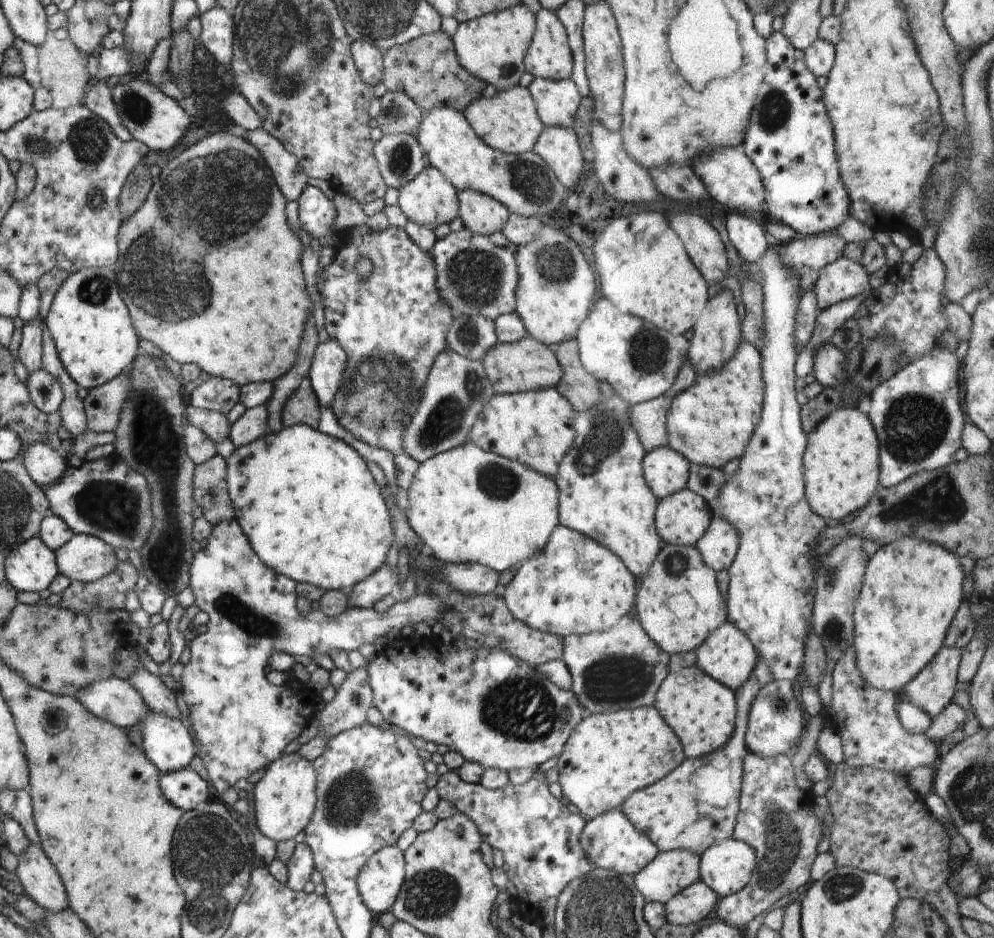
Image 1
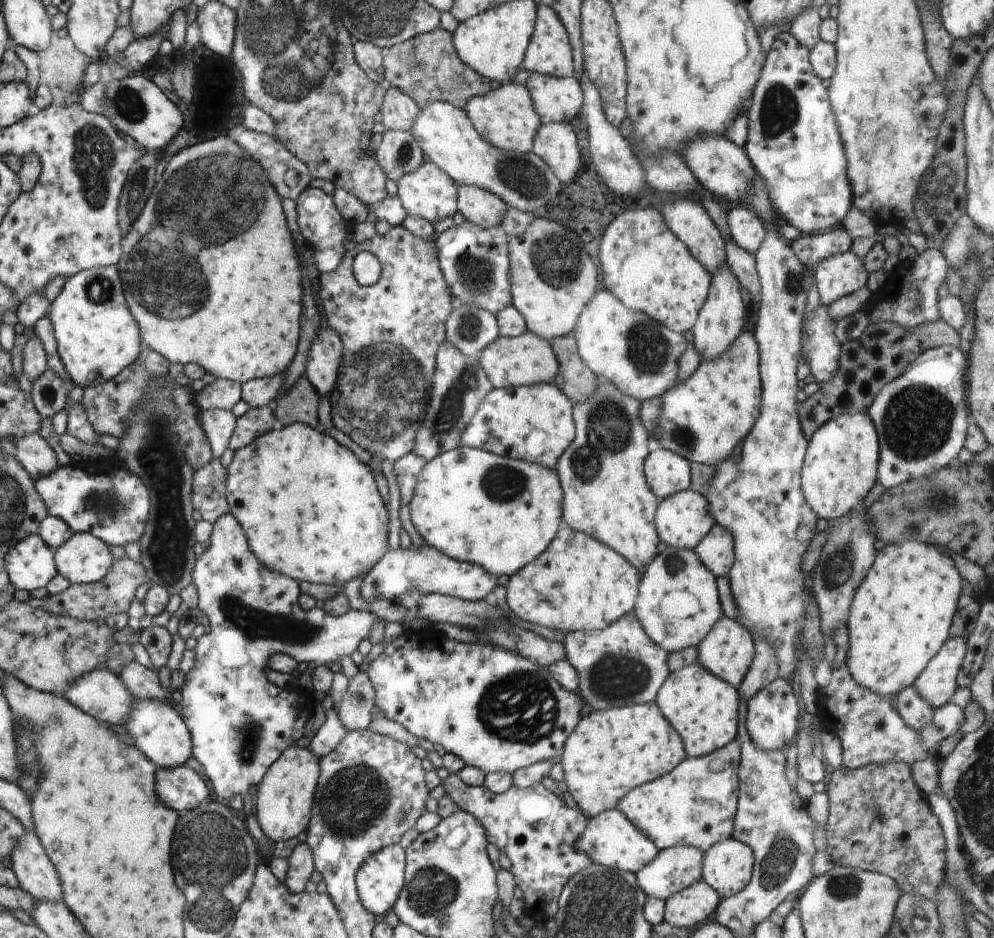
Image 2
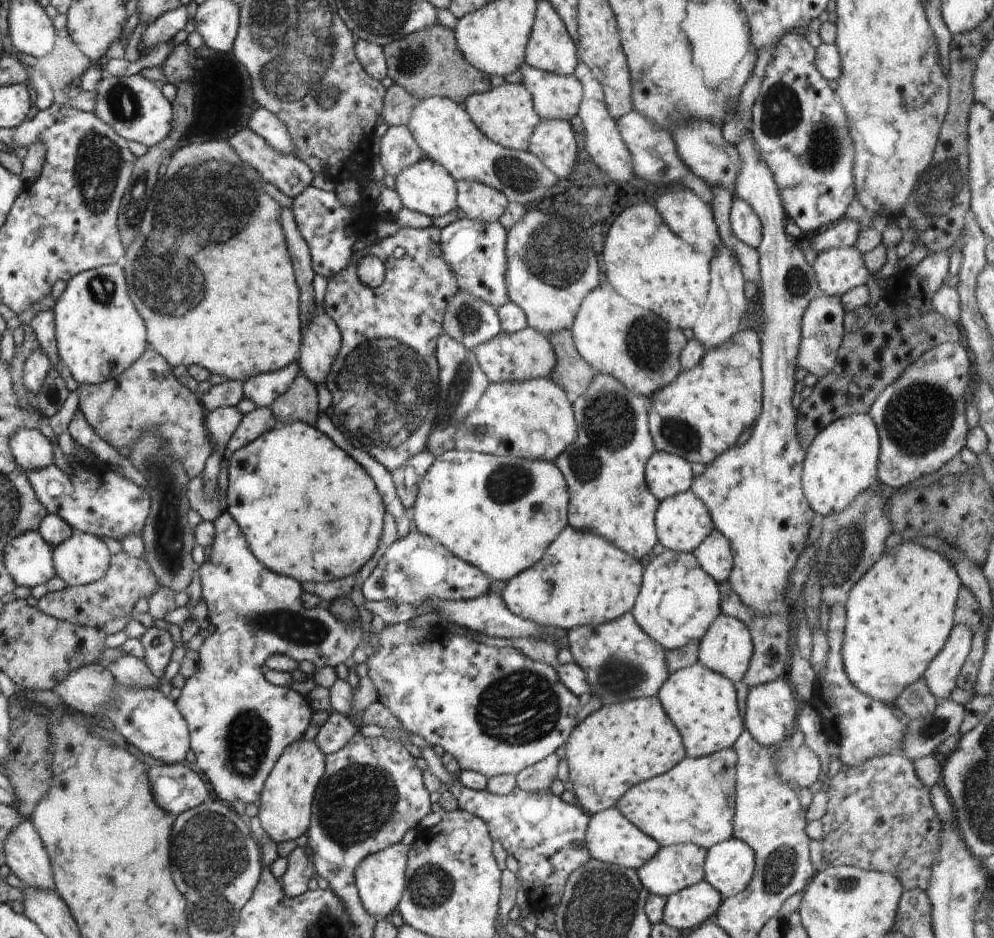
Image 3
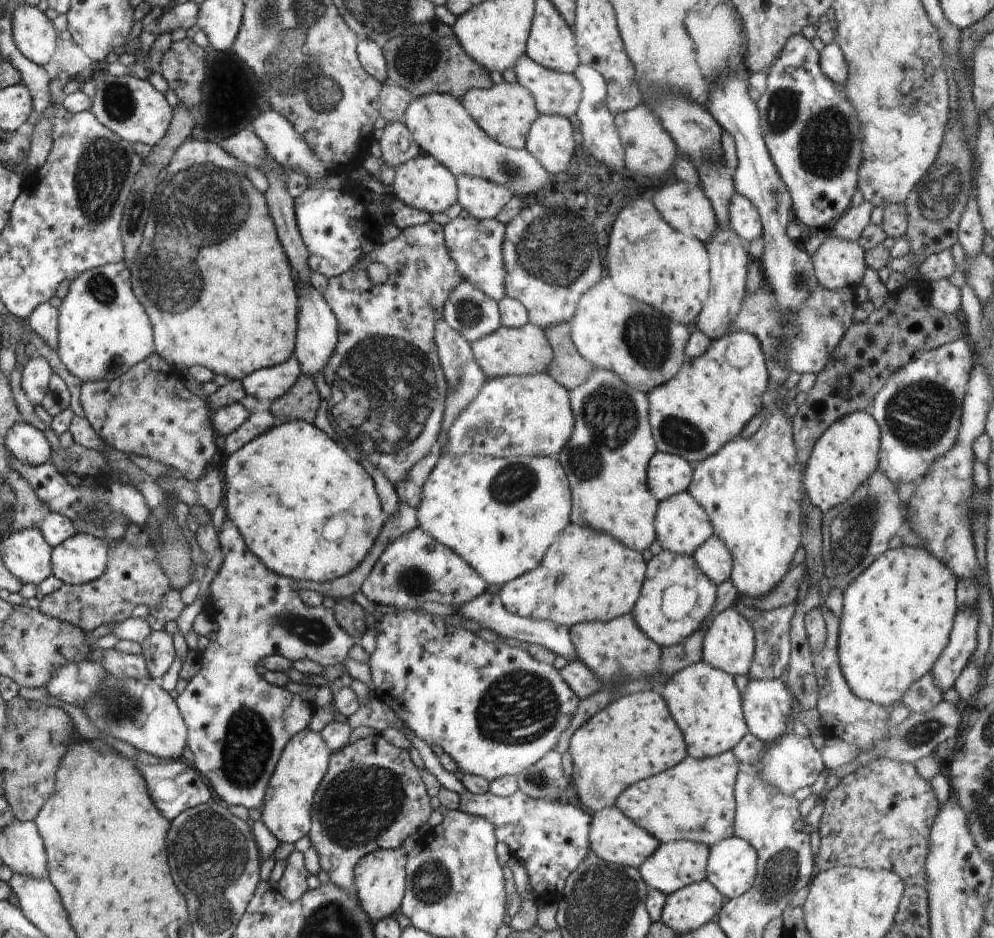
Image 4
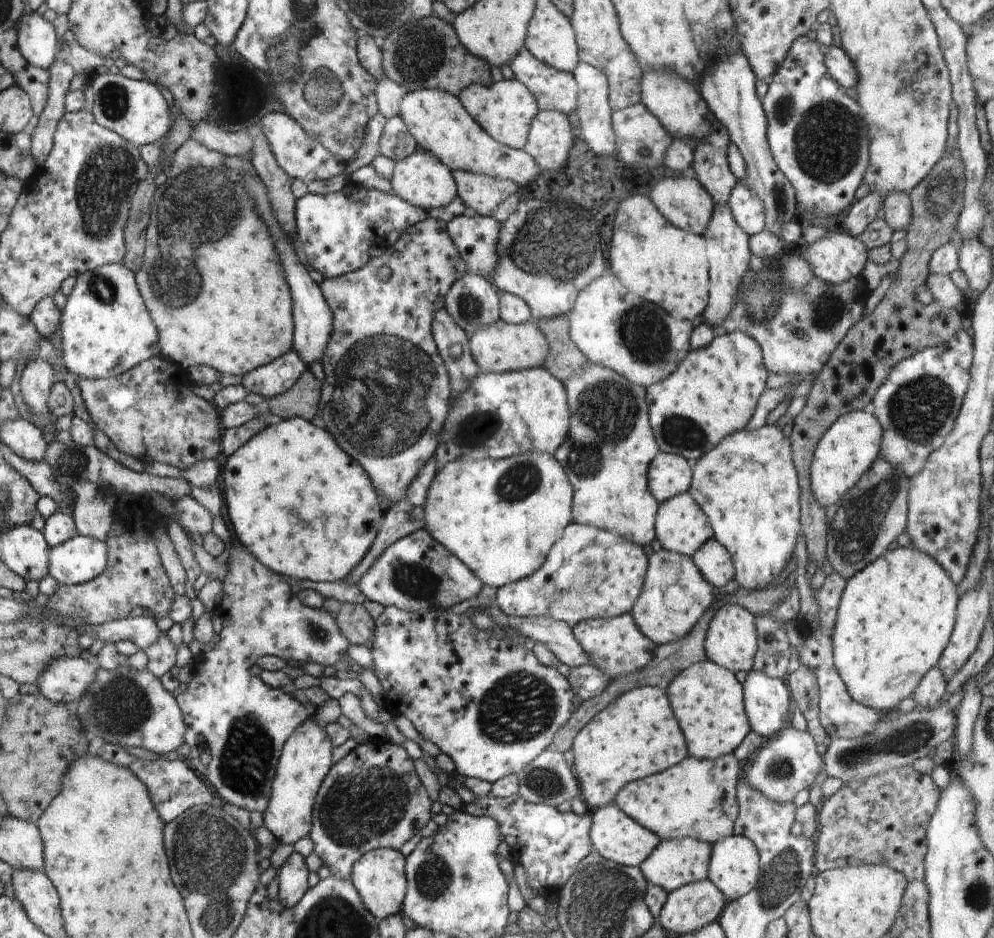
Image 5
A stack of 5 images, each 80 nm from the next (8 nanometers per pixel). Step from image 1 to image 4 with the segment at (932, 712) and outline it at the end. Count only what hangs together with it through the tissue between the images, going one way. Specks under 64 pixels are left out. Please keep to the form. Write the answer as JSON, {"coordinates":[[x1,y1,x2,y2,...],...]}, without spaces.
{"coordinates":[[977,604,956,613,948,644,931,670,936,686,943,694,955,685,960,673,973,658,977,647,978,619]]}

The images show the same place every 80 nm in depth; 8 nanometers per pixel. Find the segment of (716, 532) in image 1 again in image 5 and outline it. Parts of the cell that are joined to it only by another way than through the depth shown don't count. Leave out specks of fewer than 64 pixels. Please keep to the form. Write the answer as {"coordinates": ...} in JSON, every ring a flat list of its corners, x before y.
{"coordinates":[[714,537,709,538,691,557,700,574,716,590,734,579,735,568,731,554]]}

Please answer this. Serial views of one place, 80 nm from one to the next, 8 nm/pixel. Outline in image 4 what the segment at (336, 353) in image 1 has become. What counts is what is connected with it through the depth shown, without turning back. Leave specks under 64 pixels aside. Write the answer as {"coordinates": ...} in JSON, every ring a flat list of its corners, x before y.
{"coordinates":[[298,283,299,311,297,314,297,333,295,336,295,357,301,366,301,372,313,376,323,372,330,356,334,352,338,342,338,321,332,309,311,285]]}

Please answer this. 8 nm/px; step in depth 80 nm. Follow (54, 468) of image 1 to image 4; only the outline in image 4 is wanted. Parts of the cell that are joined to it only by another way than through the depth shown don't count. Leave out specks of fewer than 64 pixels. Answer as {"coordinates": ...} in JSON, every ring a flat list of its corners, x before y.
{"coordinates":[[26,422,11,426,7,432,6,445,14,458,25,465,50,463,54,452,44,433]]}

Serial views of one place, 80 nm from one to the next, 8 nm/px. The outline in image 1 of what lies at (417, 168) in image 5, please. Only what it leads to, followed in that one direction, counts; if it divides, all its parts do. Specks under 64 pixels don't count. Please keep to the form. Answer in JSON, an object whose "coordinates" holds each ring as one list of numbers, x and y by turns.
{"coordinates":[[430,164,416,178,398,190,399,207,408,219,419,225,428,226,434,230,437,226,450,224,454,218,459,217,459,200,456,188]]}

